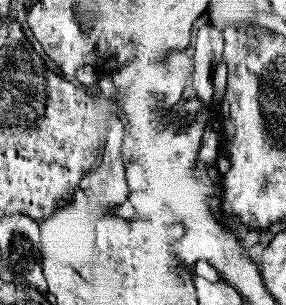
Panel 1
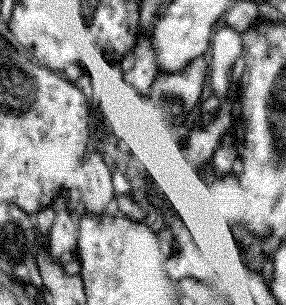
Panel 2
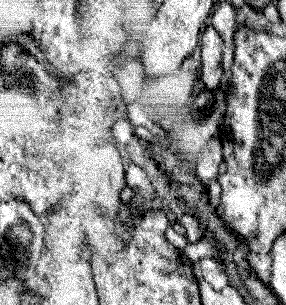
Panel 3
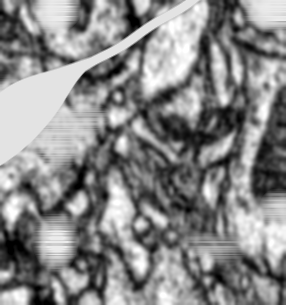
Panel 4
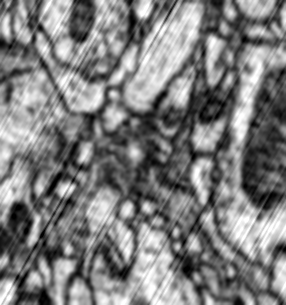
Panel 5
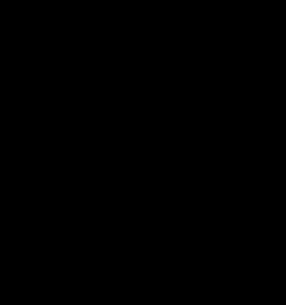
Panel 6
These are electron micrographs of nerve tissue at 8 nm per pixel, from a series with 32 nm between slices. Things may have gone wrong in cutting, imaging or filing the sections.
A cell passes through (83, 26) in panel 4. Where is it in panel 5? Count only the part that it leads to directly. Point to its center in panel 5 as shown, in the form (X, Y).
(89, 23)

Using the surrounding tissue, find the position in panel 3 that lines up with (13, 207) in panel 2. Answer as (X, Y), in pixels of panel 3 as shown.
(21, 210)

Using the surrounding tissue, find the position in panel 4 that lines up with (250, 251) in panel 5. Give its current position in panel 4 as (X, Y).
(260, 264)

